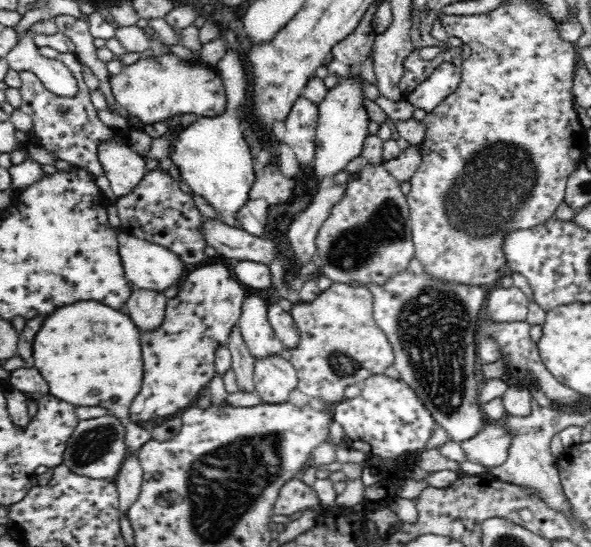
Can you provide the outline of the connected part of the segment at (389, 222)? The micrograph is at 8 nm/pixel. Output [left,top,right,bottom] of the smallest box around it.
[313,163,414,284]

